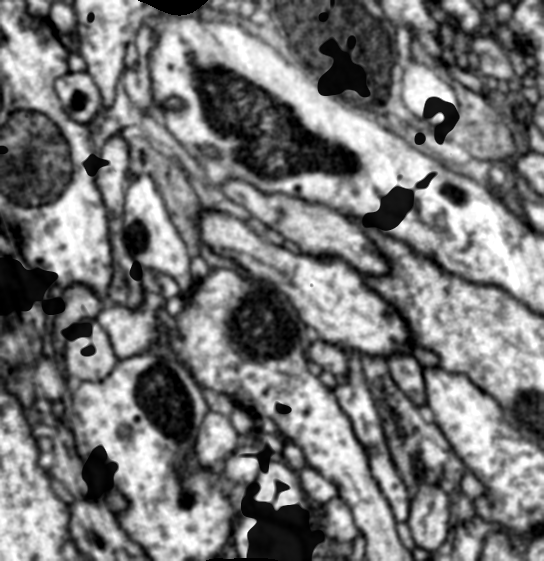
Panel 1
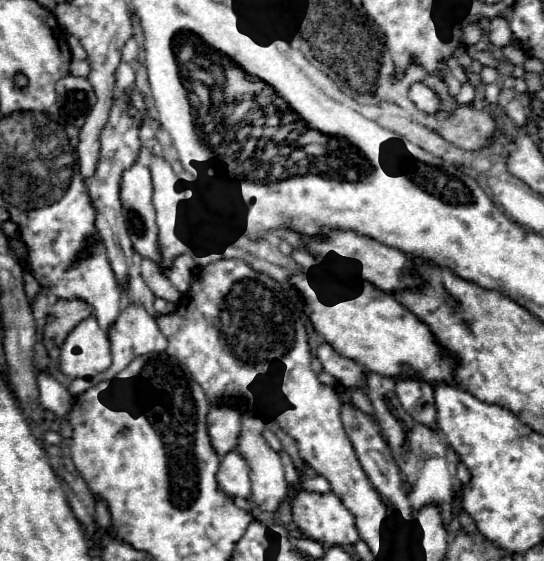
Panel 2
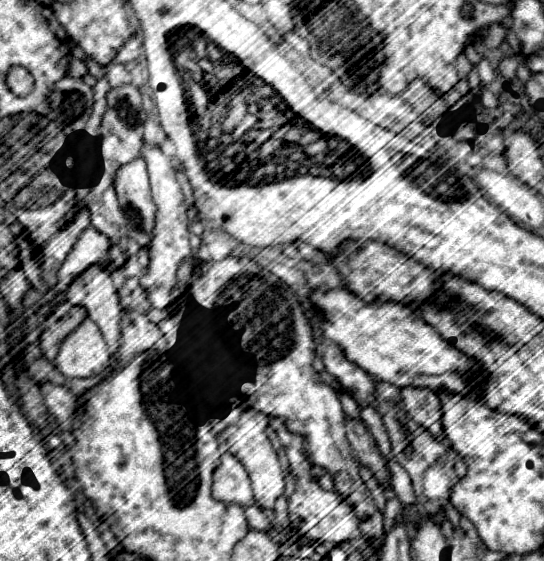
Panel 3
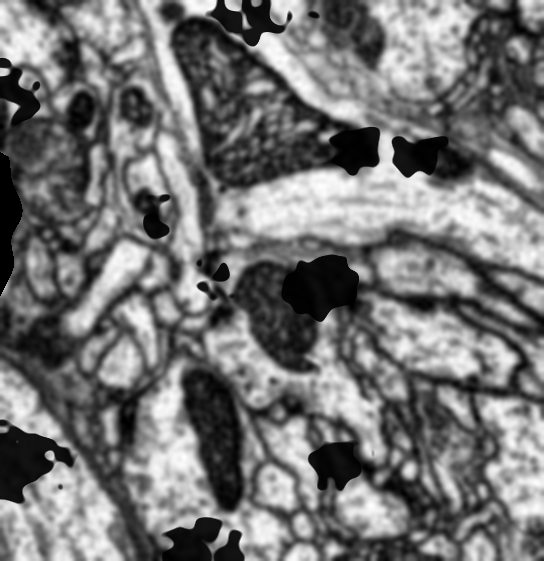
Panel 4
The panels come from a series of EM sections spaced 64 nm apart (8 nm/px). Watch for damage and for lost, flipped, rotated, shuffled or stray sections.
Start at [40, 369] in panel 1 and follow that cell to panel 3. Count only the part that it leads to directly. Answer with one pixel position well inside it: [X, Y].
[61, 402]

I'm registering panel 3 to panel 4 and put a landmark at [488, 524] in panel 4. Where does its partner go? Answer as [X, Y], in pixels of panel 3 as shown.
[439, 530]

